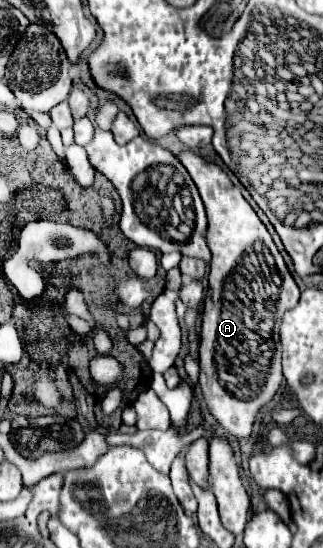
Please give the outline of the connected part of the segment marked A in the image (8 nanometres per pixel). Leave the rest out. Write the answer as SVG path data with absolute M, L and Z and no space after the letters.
M192 151L178 153L180 163L196 183L200 197L208 213L208 247L212 251L210 261L210 289L208 301L204 301L202 329L200 329L200 387L210 415L232 435L248 437L252 423L262 405L266 405L282 383L282 345L278 339L278 325L282 315L300 301L300 289L288 271L272 235L258 219L250 203L242 197L240 189L230 177L214 163L204 161Z

